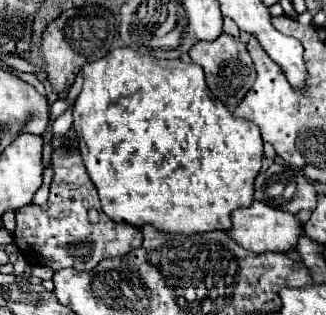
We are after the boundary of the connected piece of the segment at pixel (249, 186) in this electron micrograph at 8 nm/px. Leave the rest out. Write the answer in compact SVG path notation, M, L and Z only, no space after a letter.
M123 47L123 49L115 49L111 53L107 53L107 57L85 65L81 69L81 73L85 75L85 83L83 89L75 101L75 111L73 111L73 127L77 131L79 137L79 151L81 157L85 161L85 167L89 171L89 177L93 179L97 191L99 191L99 199L101 199L101 209L103 213L113 219L115 223L127 223L133 227L143 227L143 225L155 225L157 231L163 233L183 233L183 235L191 235L191 233L205 233L205 231L229 231L231 229L231 213L235 209L241 207L249 207L255 199L253 199L253 183L255 177L261 171L261 159L263 159L263 141L261 141L261 133L259 127L251 121L245 119L235 119L231 115L231 111L221 103L215 101L215 97L211 97L211 91L207 89L205 83L205 75L203 69L199 69L199 65L195 63L183 63L183 61L161 61L149 55L139 55L137 51Z

